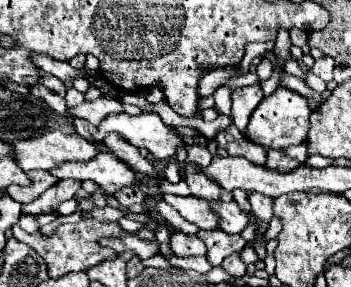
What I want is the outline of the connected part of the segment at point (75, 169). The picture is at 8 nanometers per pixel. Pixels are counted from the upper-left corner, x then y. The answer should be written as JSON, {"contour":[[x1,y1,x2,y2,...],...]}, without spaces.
{"contour":[[100,151,90,161,66,161,50,169,56,179,78,179,78,181,94,181,104,191,116,193,124,187,136,185,134,171,122,163,114,153]]}

